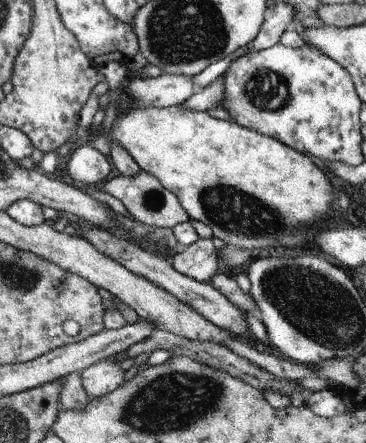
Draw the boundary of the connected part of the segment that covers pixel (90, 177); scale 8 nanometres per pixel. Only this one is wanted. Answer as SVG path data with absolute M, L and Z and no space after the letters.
M92 143L77 148L69 157L66 172L76 182L98 185L112 172L108 158L100 150L96 150Z

